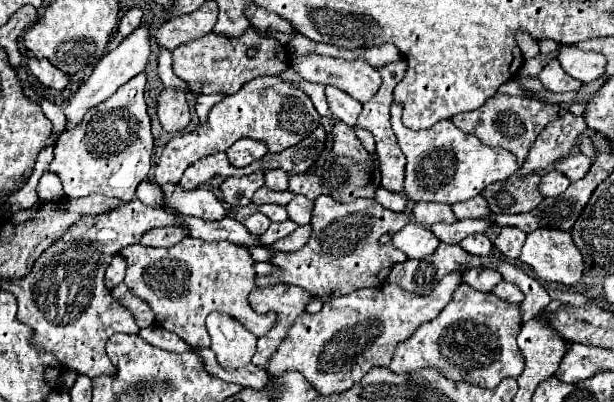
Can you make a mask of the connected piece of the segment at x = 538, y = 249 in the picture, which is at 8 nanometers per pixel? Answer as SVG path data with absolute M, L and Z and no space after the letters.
M553 228L533 230L531 234L527 234L527 242L521 250L519 260L525 262L527 266L531 266L533 272L537 274L537 278L547 280L547 282L561 282L565 286L573 286L581 278L581 272L583 272L581 252L573 244L571 234L565 230L553 230Z

